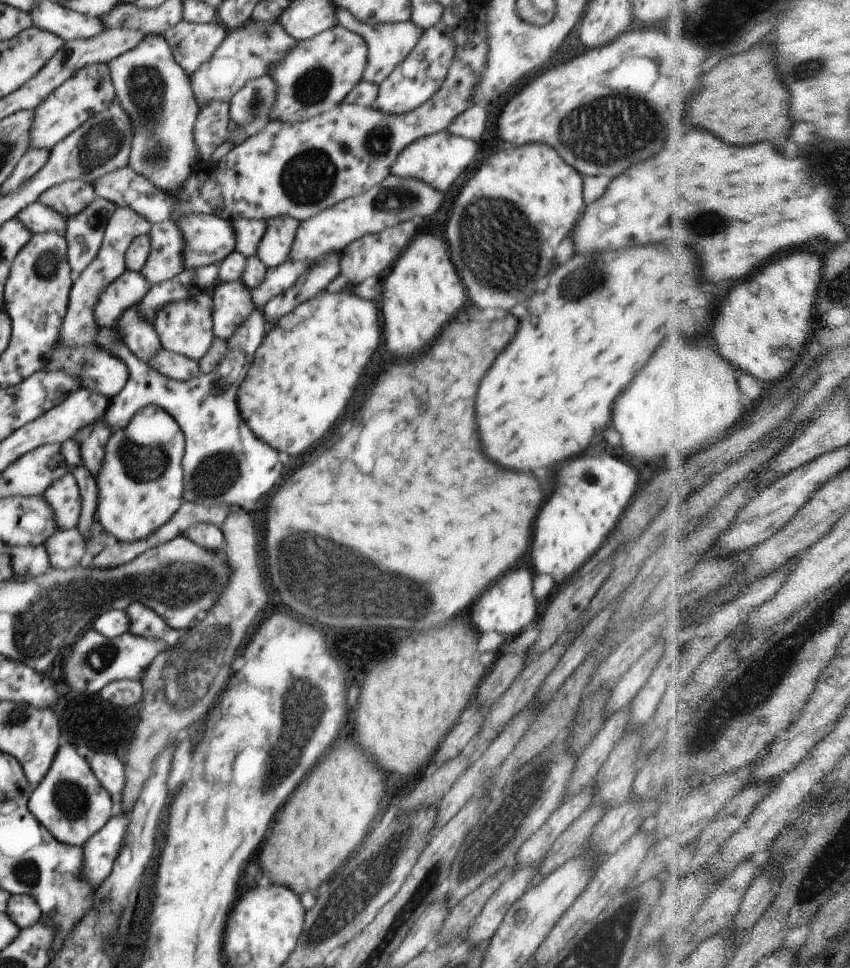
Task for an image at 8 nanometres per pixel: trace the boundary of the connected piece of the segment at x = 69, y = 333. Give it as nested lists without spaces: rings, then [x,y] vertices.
[[[116,207],[110,220],[105,226],[103,241],[96,255],[96,258],[87,266],[75,282],[69,292],[67,313],[65,314],[60,332],[59,342],[67,347],[82,346],[94,343],[94,337],[98,326],[93,315],[94,305],[99,294],[104,292],[113,280],[116,280],[127,268],[125,265],[125,254],[129,244],[140,235],[148,235],[151,229],[151,222],[144,218],[138,211],[126,207]]]

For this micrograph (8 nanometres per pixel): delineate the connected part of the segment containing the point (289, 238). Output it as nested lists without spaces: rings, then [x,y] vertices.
[[[291,216],[267,219],[267,227],[257,248],[257,257],[270,268],[289,260],[299,221]]]

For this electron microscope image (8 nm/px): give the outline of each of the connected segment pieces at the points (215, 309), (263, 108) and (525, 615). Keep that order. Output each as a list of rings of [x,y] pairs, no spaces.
[[[241,279],[218,284],[212,296],[213,331],[221,339],[226,340],[258,308]]]
[[[266,73],[250,79],[231,98],[228,119],[248,137],[259,133],[271,120],[271,110],[277,99],[275,80]]]
[[[518,566],[510,570],[510,574],[498,578],[498,582],[494,582],[494,586],[490,586],[490,590],[478,598],[476,606],[472,608],[472,626],[478,633],[498,631],[511,640],[526,630],[528,624],[539,619],[540,611],[541,603],[532,593],[532,572]]]

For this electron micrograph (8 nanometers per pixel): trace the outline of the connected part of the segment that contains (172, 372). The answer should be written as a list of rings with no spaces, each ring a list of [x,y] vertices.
[[[162,348],[148,362],[154,370],[177,381],[187,381],[201,374],[199,361]]]

